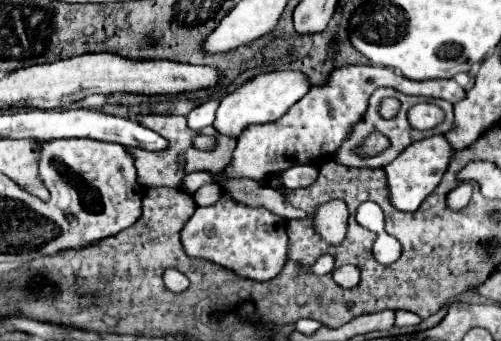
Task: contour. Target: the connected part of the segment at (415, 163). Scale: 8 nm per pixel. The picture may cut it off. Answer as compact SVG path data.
M442 135L428 137L428 139L408 145L408 149L404 149L404 153L400 157L396 157L396 161L392 161L390 165L384 167L388 173L392 205L396 205L396 209L402 209L402 211L416 211L420 207L420 203L440 183L450 157L452 157L452 145L448 145L448 141Z

